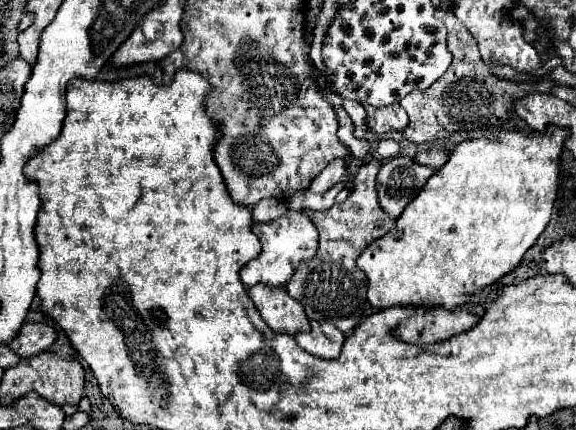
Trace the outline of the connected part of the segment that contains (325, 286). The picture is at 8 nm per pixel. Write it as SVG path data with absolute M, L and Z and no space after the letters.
M372 159L364 163L358 173L352 177L352 193L344 203L336 203L326 211L316 211L310 219L320 233L320 247L312 259L306 259L298 265L286 291L292 299L302 303L308 319L320 319L334 323L344 335L348 335L358 321L362 321L366 301L366 275L356 267L356 257L366 249L368 243L386 235L396 219L382 211L376 195L376 173L382 161Z

